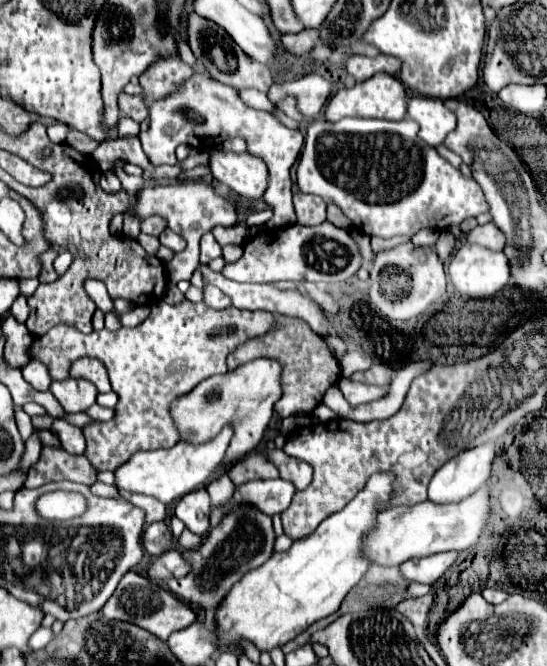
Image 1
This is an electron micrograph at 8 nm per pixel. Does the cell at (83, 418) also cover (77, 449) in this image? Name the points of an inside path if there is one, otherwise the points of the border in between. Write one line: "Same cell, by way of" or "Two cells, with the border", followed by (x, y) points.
Two cells, with the border (61, 418), (64, 421), (67, 421), (67, 423), (71, 423), (71, 425), (75, 425), (75, 427), (80, 427), (81, 429), (83, 429)

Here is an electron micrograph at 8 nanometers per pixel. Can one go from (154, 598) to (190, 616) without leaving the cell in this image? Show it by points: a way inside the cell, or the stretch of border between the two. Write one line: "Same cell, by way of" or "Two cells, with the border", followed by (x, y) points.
Same cell, by way of (168, 600)

